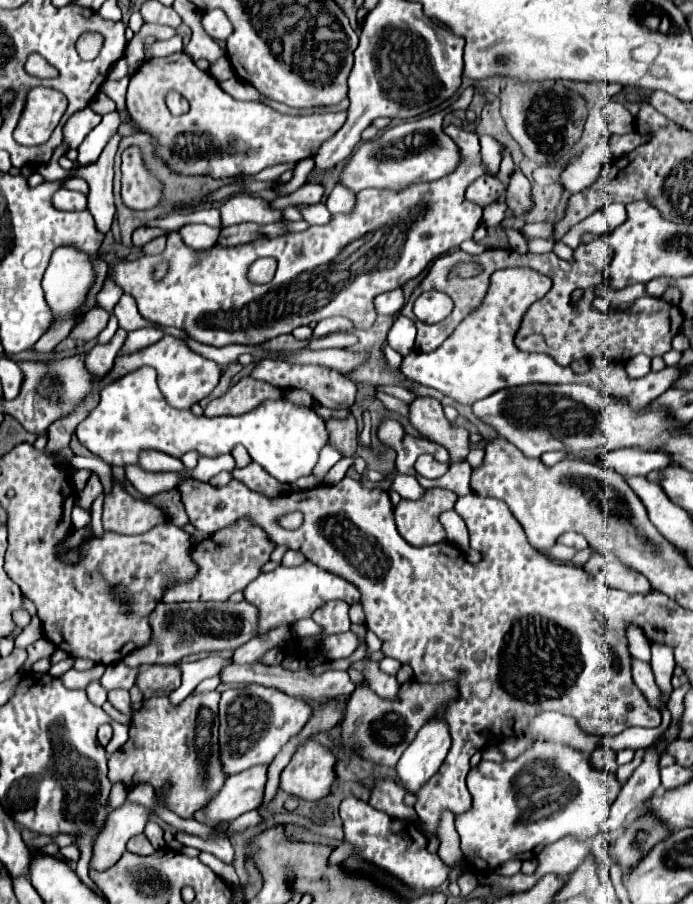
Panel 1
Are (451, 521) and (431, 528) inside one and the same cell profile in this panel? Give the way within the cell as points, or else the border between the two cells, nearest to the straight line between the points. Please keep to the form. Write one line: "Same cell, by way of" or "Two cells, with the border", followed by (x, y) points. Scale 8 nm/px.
Two cells, with the border (447, 540), (446, 532), (442, 524), (439, 522), (439, 516), (445, 511), (455, 509)

